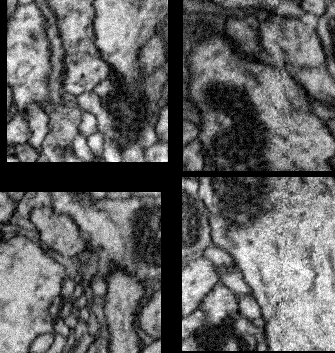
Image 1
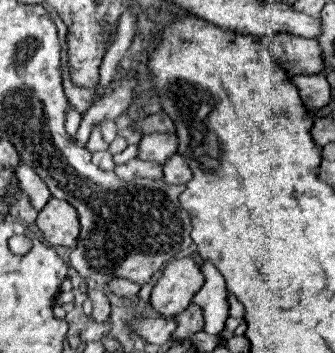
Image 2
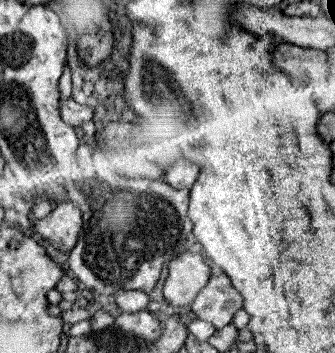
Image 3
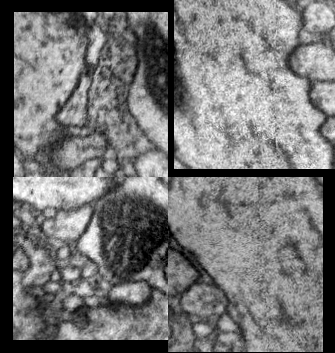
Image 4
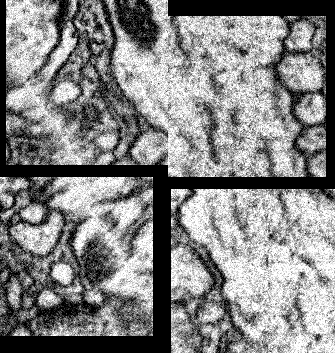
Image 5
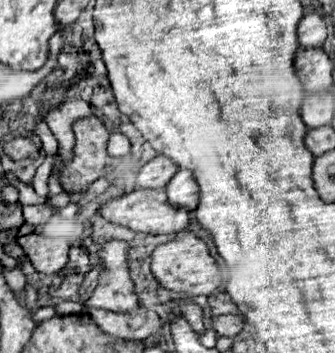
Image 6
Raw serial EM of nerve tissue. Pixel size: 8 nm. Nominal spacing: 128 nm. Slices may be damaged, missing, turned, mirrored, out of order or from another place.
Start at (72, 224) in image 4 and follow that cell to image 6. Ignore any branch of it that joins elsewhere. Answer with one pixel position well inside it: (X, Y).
(49, 256)

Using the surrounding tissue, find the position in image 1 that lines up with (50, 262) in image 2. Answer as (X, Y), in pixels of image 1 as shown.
(46, 277)

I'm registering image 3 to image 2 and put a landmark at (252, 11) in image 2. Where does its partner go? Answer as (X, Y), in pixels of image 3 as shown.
(246, 13)

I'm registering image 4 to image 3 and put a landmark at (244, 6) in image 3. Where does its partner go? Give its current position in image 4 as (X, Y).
(256, 3)

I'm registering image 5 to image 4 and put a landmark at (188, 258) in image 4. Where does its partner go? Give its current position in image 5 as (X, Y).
(199, 263)

